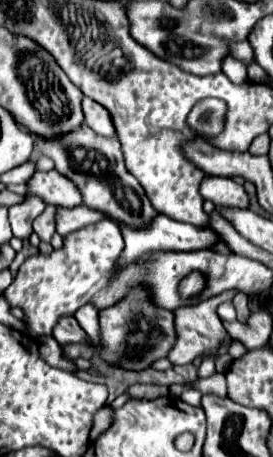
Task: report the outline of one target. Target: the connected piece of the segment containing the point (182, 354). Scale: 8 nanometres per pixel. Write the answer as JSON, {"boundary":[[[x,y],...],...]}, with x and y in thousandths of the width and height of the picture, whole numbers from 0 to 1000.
{"boundary":[[[839,635],[839,639],[824,639],[824,643],[802,643],[802,648],[780,648],[773,656],[736,661],[729,670],[648,674],[634,681],[641,687],[641,718],[648,726],[641,761],[634,761],[626,775],[619,775],[619,788],[626,788],[634,796],[656,796],[656,801],[700,796],[707,788],[736,783],[736,779],[758,775],[758,770],[795,766],[795,761],[810,757],[810,748],[817,748],[839,731],[832,731],[832,722],[817,718],[802,691],[795,691],[795,670],[802,670],[810,661],[846,656],[853,643],[861,643],[861,639]]]}

